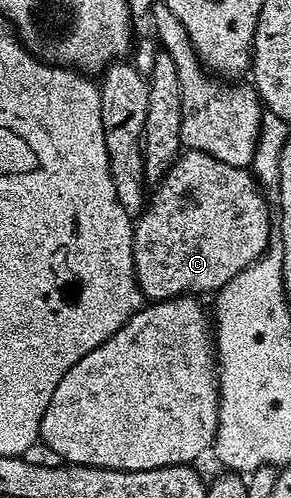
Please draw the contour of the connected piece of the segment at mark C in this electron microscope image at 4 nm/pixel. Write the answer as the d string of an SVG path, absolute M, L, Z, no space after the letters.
M185 150L154 190L133 228L133 277L146 299L164 302L166 298L212 295L223 289L231 276L259 260L269 246L269 206L257 179L246 168L223 164L207 152Z

